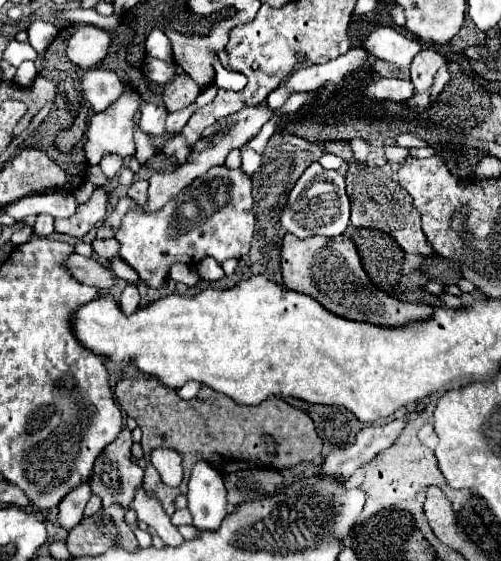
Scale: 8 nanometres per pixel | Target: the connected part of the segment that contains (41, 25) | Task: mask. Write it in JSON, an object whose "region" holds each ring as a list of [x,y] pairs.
{"region":[[[36,20],[28,26],[28,42],[39,54],[43,54],[56,38],[58,30],[52,24],[46,24],[42,20]]]}

